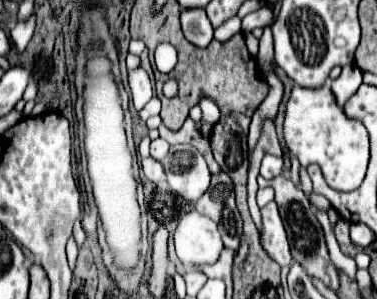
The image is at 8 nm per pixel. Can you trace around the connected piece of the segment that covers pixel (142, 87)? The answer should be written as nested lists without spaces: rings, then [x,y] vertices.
[[[141,66],[135,70],[129,70],[129,88],[131,88],[131,98],[135,104],[135,110],[141,110],[153,96],[151,78]]]

